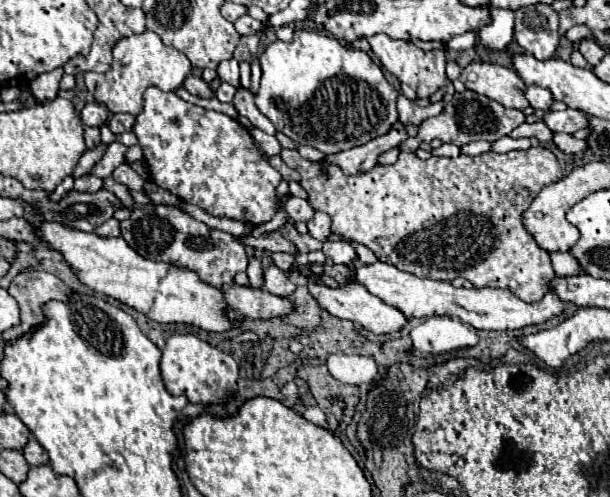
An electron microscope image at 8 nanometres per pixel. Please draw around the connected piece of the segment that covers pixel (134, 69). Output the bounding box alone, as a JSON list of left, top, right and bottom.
[85,32,191,116]

